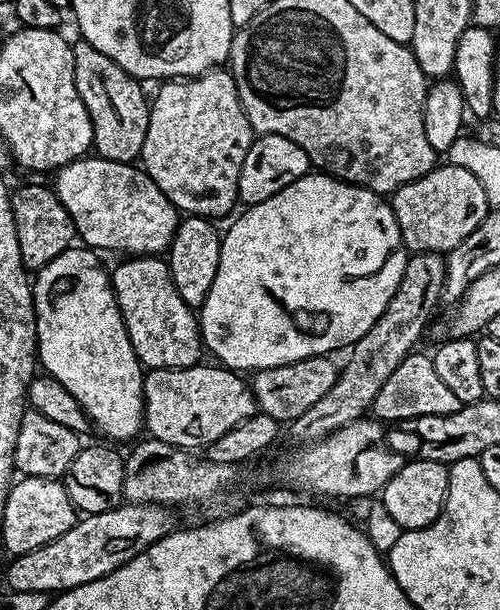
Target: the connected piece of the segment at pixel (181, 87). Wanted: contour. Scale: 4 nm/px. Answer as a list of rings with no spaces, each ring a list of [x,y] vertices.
[[[231,69],[208,70],[197,78],[164,80],[159,86],[160,91],[151,95],[148,107],[146,140],[139,156],[142,168],[177,211],[188,216],[217,220],[238,206],[238,176],[242,172],[242,160],[246,160],[246,152],[250,152],[254,137],[250,120],[240,103]]]

